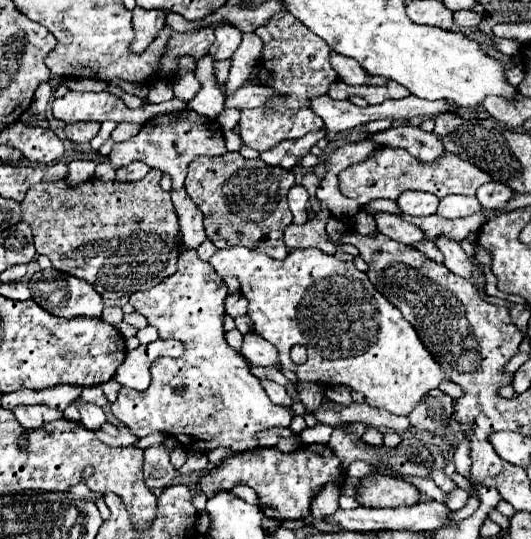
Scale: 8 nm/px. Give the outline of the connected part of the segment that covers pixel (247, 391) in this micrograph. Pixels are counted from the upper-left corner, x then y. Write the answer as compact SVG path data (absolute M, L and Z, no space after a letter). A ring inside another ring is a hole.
M183 245L179 247L179 269L175 275L155 285L149 291L141 291L129 297L129 303L137 313L145 315L149 325L159 329L161 339L177 339L183 341L185 353L179 359L161 357L155 359L149 367L151 385L147 391L133 391L129 387L119 389L117 401L111 405L111 413L117 421L127 425L133 435L147 437L151 433L165 433L177 439L189 453L205 453L217 447L225 447L233 453L255 449L255 433L271 427L289 427L295 417L289 407L275 405L259 385L259 379L249 371L249 365L239 355L239 351L231 349L225 343L223 331L223 303L227 297L227 287L223 279L213 271L207 261L197 257L197 251L187 251Z

